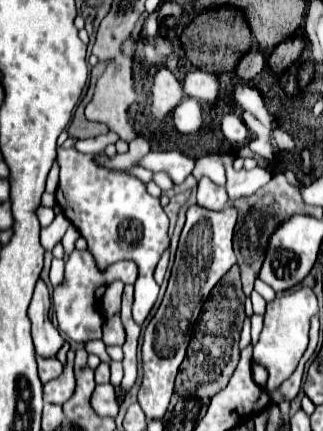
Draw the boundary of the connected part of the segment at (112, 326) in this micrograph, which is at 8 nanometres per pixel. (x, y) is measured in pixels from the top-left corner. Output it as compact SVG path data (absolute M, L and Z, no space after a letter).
M119 316L105 320L105 324L103 324L103 342L107 346L123 346L123 342L125 342L125 330L121 326Z

